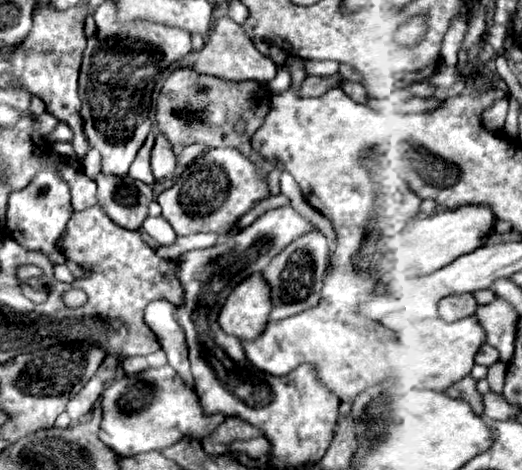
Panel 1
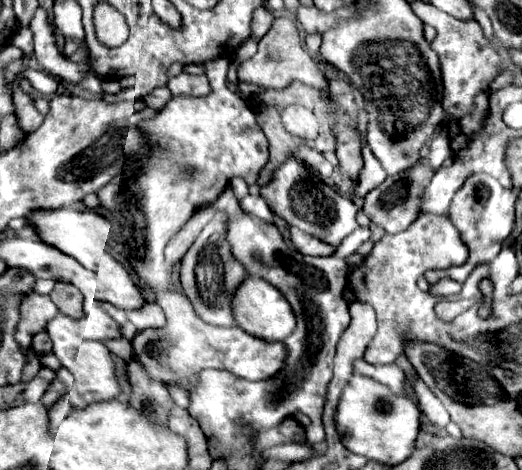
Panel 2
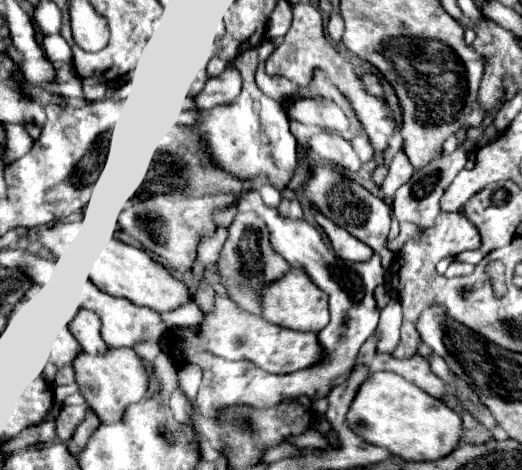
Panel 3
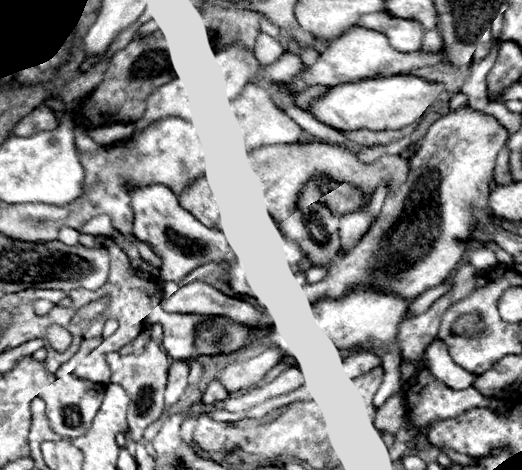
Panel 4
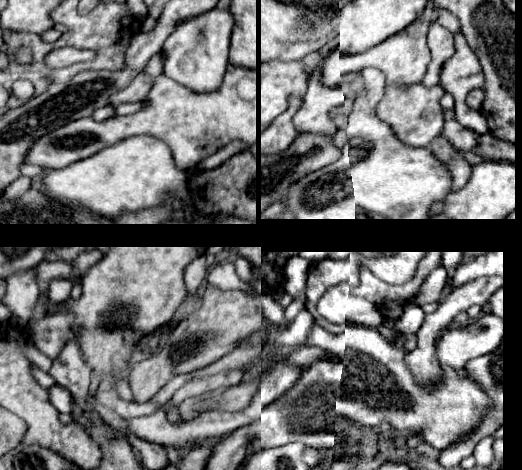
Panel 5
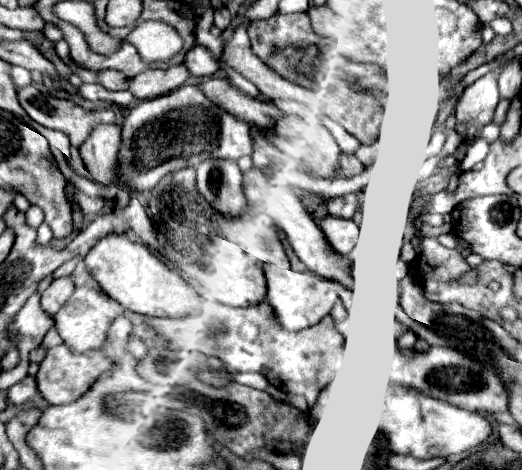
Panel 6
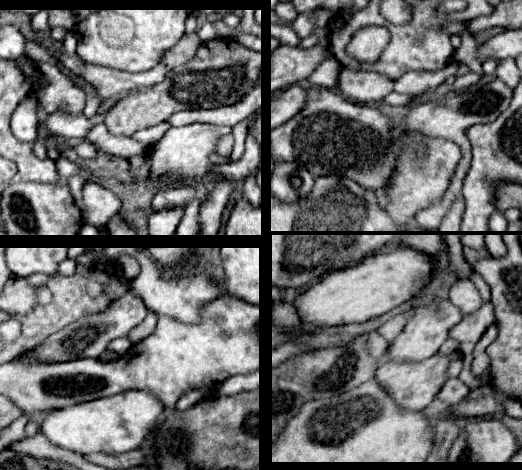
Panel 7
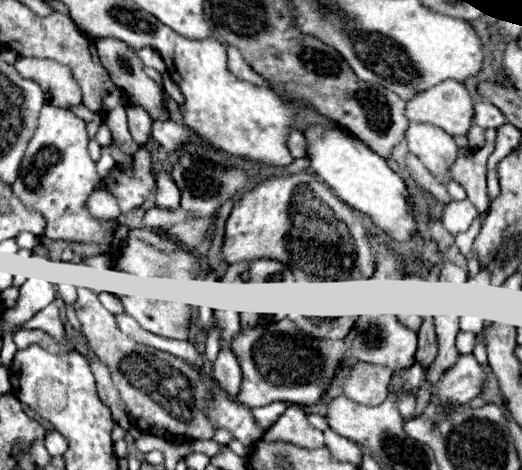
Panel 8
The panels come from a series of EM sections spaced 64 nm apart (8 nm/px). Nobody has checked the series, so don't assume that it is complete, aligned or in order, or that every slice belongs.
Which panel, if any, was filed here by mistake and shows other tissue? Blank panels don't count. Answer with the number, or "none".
none

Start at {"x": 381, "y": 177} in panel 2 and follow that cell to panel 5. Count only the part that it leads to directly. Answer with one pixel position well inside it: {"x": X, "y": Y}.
{"x": 154, "y": 456}

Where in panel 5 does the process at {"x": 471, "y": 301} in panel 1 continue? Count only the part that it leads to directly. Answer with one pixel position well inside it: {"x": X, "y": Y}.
{"x": 442, "y": 43}

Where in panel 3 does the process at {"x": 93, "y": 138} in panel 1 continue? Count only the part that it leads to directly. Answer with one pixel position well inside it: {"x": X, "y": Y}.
{"x": 398, "y": 31}

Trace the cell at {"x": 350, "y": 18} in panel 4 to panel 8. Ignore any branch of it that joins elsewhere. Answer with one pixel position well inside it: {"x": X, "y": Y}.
{"x": 448, "y": 106}

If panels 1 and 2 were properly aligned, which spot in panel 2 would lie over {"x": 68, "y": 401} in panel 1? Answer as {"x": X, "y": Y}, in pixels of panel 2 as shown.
{"x": 448, "y": 412}

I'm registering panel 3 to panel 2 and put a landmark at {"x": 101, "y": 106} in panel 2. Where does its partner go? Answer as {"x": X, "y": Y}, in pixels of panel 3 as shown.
{"x": 87, "y": 113}

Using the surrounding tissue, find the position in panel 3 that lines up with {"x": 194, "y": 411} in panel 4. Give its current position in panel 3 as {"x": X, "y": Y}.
{"x": 390, "y": 148}

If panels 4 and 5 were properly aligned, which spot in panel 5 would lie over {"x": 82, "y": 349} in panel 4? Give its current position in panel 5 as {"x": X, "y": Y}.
{"x": 39, "y": 29}

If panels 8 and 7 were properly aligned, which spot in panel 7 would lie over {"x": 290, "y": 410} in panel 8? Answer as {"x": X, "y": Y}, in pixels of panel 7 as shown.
{"x": 351, "y": 96}

